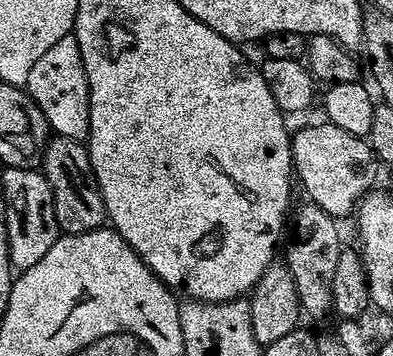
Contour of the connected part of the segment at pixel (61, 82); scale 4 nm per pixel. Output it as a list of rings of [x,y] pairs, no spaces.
[[[70,34],[59,38],[47,54],[32,64],[26,76],[26,92],[43,110],[50,129],[56,135],[82,142],[89,139],[89,83],[83,70],[77,37]]]

